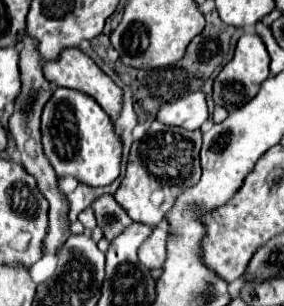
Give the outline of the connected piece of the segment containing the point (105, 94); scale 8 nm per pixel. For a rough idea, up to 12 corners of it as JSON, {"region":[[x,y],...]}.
{"region":[[78,47],[42,61],[48,81],[94,97],[108,115],[122,89]]}

